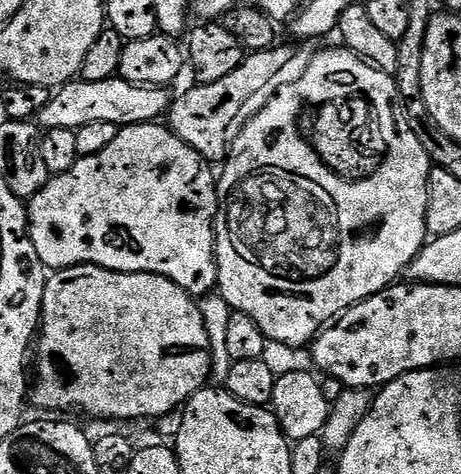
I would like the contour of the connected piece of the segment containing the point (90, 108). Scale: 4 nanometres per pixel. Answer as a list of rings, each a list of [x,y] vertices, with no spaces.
[[[99,77],[96,81],[76,79],[68,81],[37,114],[37,121],[44,130],[77,130],[89,123],[124,125],[150,125],[168,116],[173,104],[173,93],[162,85],[134,85],[123,77]]]

